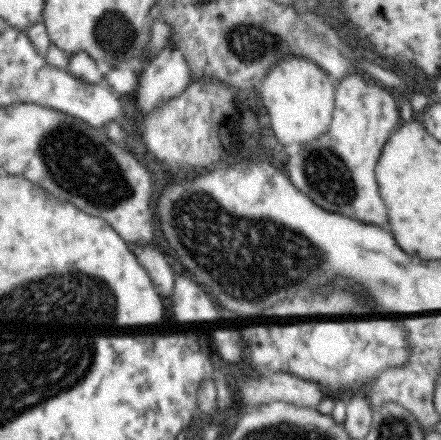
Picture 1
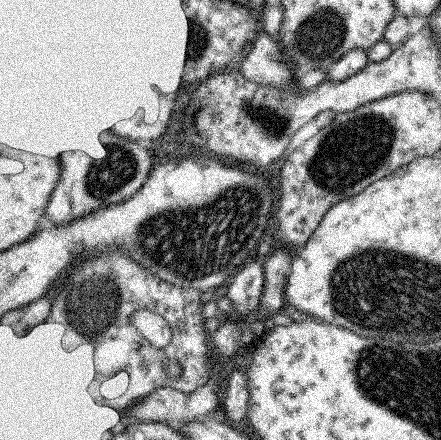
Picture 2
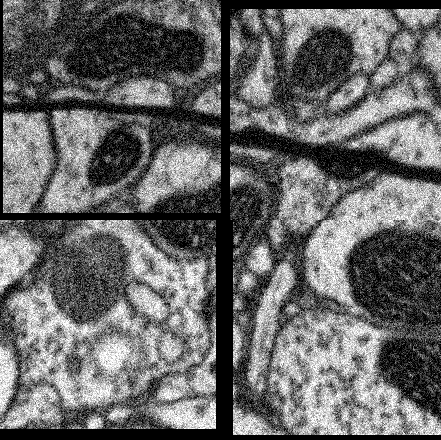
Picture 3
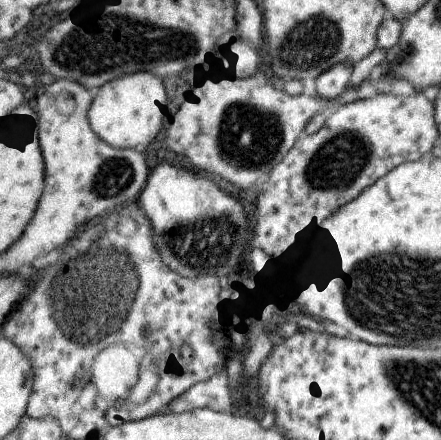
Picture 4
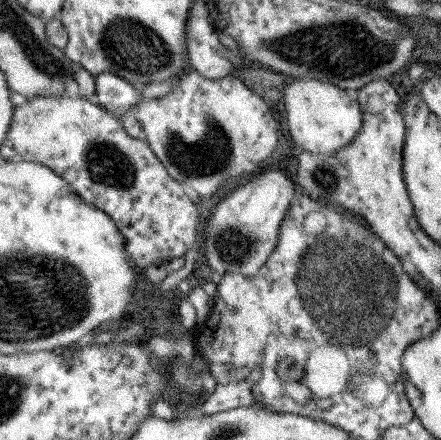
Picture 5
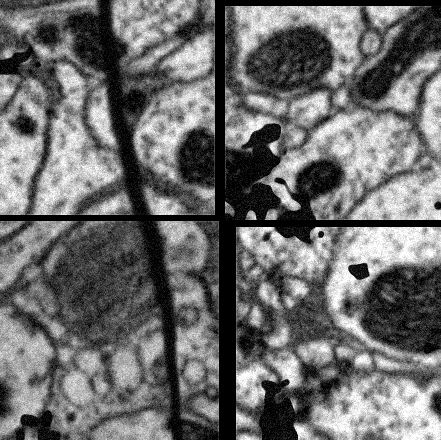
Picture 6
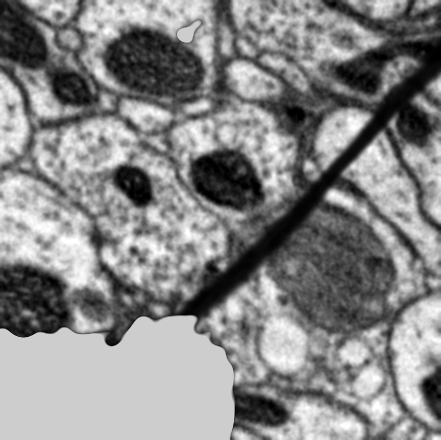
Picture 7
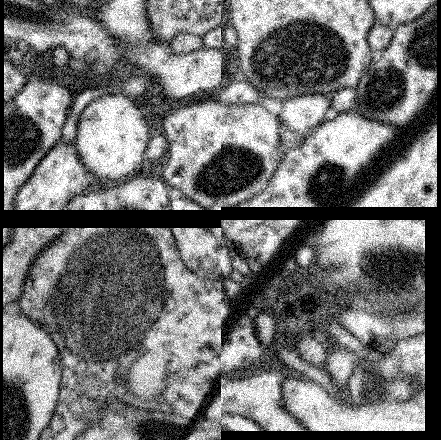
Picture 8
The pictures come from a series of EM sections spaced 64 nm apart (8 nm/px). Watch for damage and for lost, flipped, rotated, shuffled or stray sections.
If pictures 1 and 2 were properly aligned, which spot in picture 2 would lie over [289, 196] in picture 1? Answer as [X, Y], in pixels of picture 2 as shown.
[152, 185]

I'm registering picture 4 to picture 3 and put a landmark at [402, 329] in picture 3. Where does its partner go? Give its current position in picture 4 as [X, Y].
[389, 341]

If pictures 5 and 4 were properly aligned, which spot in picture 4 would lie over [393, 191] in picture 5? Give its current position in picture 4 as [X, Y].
[47, 191]

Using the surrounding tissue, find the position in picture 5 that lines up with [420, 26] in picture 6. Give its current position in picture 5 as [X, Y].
[11, 17]

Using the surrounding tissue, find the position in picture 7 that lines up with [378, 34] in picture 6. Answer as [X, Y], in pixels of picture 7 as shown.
[56, 28]

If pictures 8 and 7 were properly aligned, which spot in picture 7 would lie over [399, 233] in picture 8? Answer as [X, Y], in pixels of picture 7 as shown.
[8, 264]

